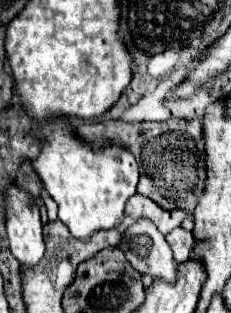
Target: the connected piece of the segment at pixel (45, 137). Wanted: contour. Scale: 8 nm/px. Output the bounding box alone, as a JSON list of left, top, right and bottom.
[32,118,138,240]

